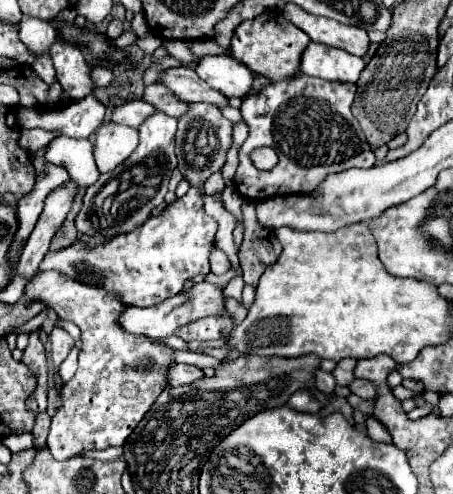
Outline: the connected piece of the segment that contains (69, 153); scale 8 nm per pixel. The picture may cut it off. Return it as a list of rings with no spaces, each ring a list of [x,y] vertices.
[[[63,135],[55,137],[45,147],[45,161],[65,167],[71,179],[75,179],[81,187],[93,185],[99,177],[93,159],[93,145],[87,139],[71,139]]]

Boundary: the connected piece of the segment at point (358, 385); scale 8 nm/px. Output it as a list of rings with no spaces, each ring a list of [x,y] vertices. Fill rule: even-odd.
[[[355,379],[355,381],[351,381],[349,389],[351,389],[351,393],[355,393],[355,395],[359,395],[359,397],[363,397],[363,399],[371,399],[371,397],[377,393],[377,391],[375,391],[375,385],[371,385],[371,381],[365,381],[365,379]]]

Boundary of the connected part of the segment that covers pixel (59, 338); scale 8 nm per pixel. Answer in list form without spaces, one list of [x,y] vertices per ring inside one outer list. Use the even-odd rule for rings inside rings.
[[[59,325],[53,327],[51,335],[51,353],[53,353],[53,365],[55,365],[55,383],[57,383],[57,389],[61,389],[61,379],[57,375],[57,369],[59,369],[59,363],[69,355],[69,351],[75,347],[75,341],[73,337]]]

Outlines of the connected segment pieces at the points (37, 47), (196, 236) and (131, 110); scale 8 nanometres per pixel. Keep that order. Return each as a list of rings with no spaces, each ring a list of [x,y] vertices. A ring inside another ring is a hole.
[[[23,15],[19,25],[19,39],[35,55],[33,69],[47,85],[55,83],[55,69],[49,57],[49,49],[55,43],[55,35],[57,35],[57,29],[51,27],[51,23]]]
[[[191,185],[187,195],[167,205],[161,215],[149,217],[139,229],[127,235],[117,235],[93,247],[77,239],[61,251],[49,251],[37,273],[53,269],[85,285],[103,285],[103,289],[119,293],[125,305],[151,307],[163,303],[167,297],[175,297],[175,293],[181,291],[185,279],[209,273],[209,253],[213,249],[217,221],[205,213],[203,197],[203,185]]]
[[[133,99],[133,101],[125,101],[123,105],[119,105],[113,111],[111,121],[139,129],[139,125],[149,117],[149,113],[155,113],[155,109],[149,103],[145,103],[141,99]]]

